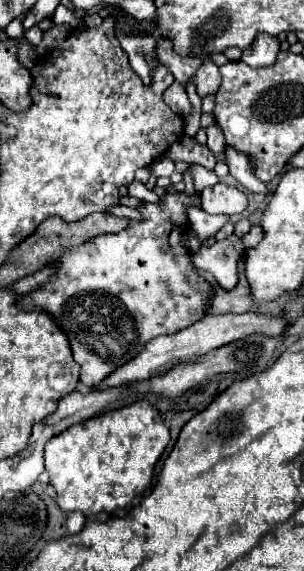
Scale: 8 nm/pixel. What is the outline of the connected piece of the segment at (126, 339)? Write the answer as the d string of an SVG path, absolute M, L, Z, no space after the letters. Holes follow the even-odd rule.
M170 191L162 205L146 203L140 213L144 217L142 223L130 221L128 229L114 233L114 235L100 235L88 245L80 245L76 249L70 249L60 257L60 273L50 279L44 287L24 295L20 299L20 305L24 309L42 307L46 309L56 323L64 329L64 333L70 339L74 361L82 367L80 381L86 387L92 387L100 383L112 369L124 365L124 361L136 357L140 349L158 335L170 335L178 333L184 327L190 327L192 323L200 321L206 315L206 309L216 295L216 291L194 271L190 263L188 249L182 245L182 253L174 253L170 245L170 235L182 235L182 231L188 227L186 209L184 203L198 205L198 195L194 199L188 199L184 193ZM182 293L182 301L174 301L176 295Z

